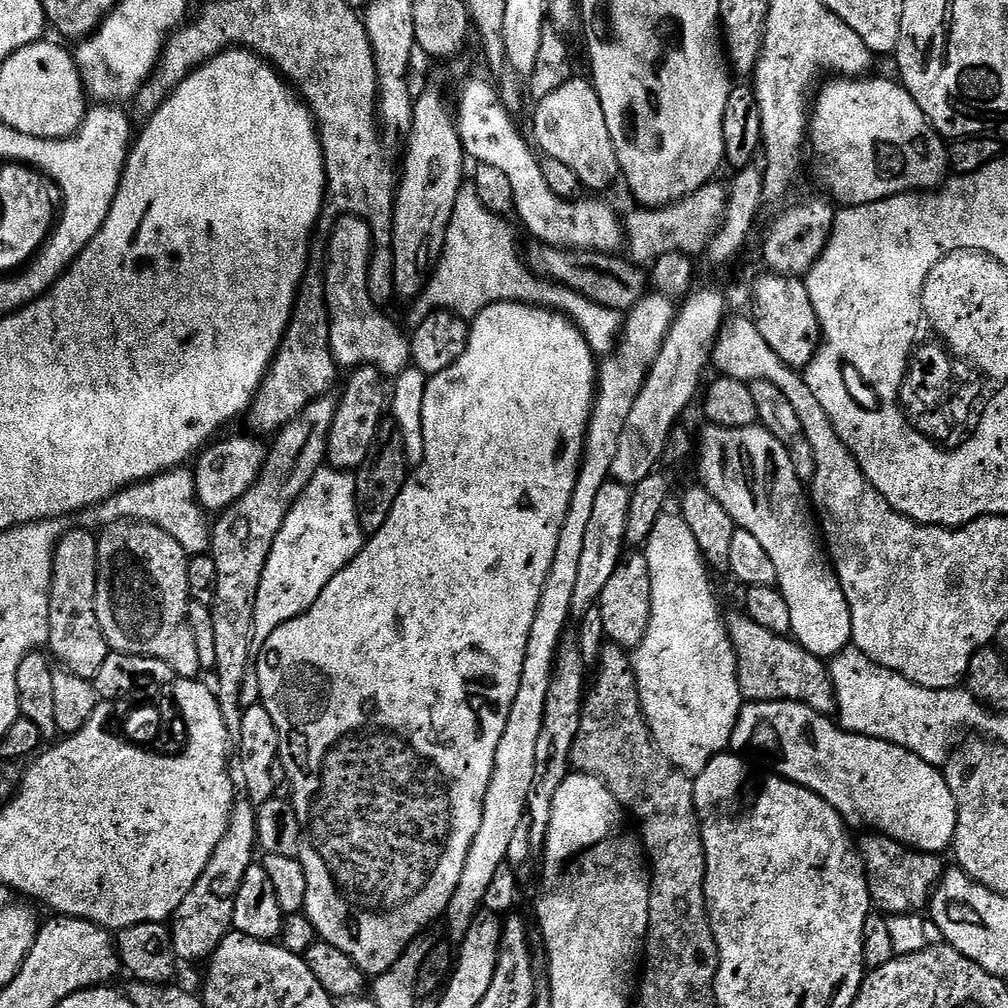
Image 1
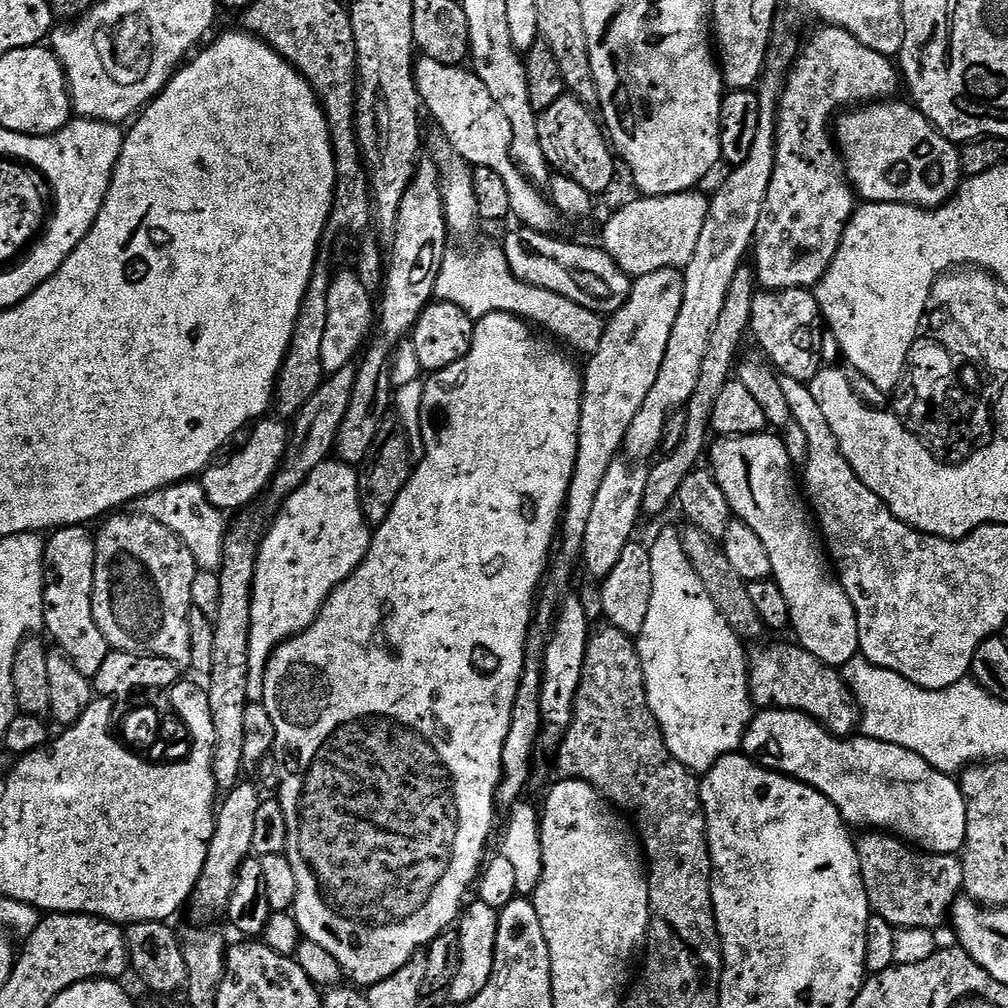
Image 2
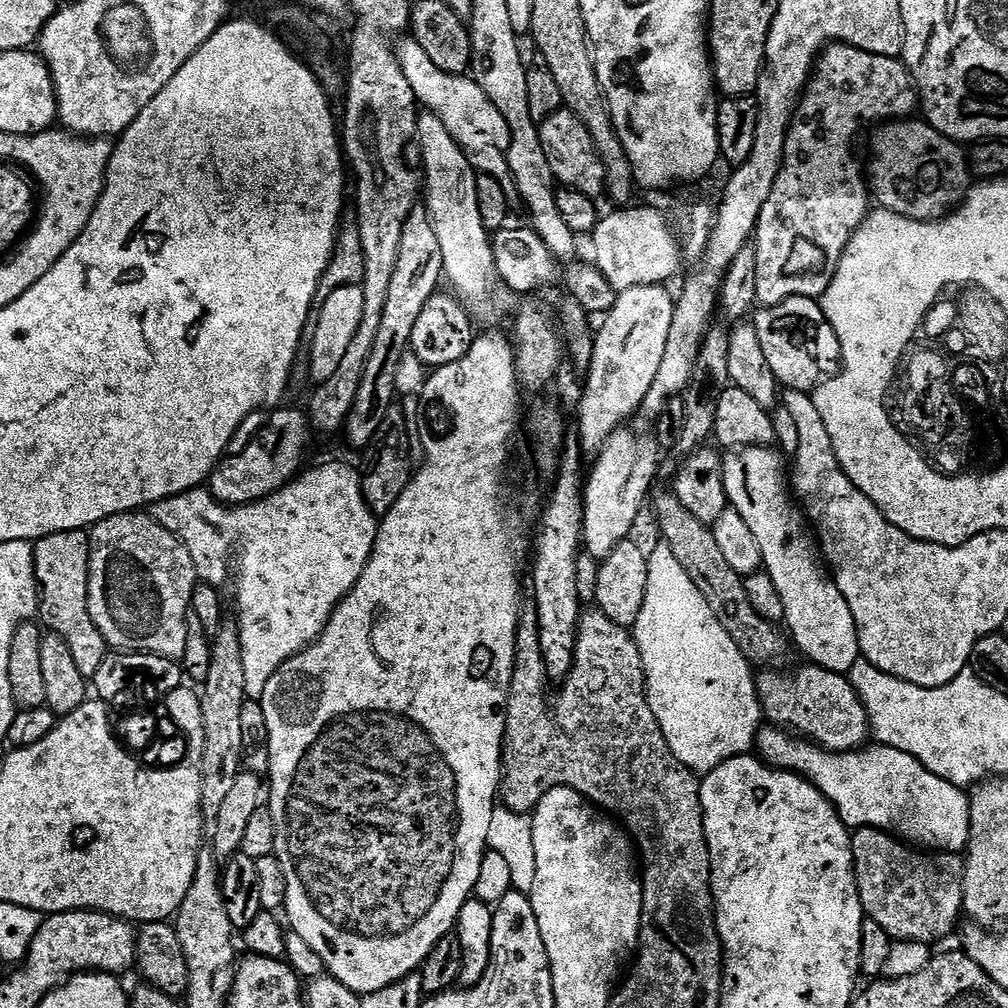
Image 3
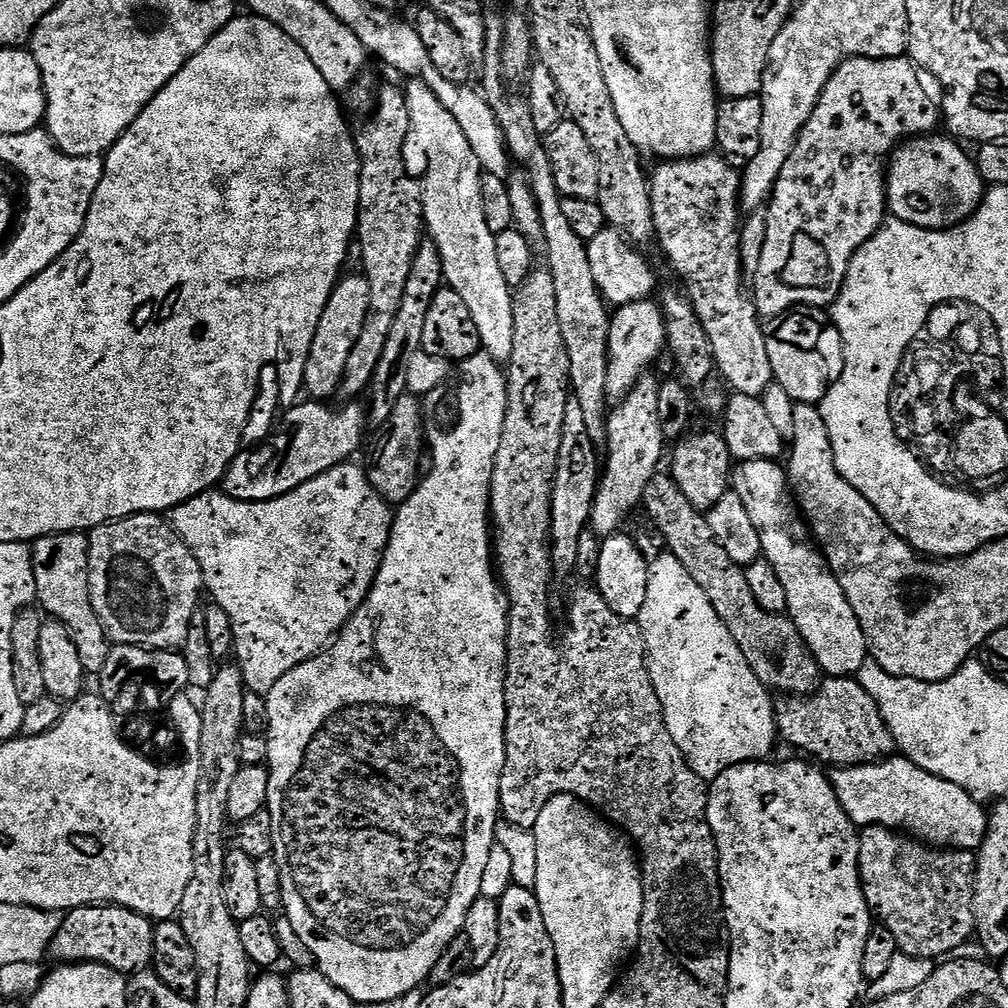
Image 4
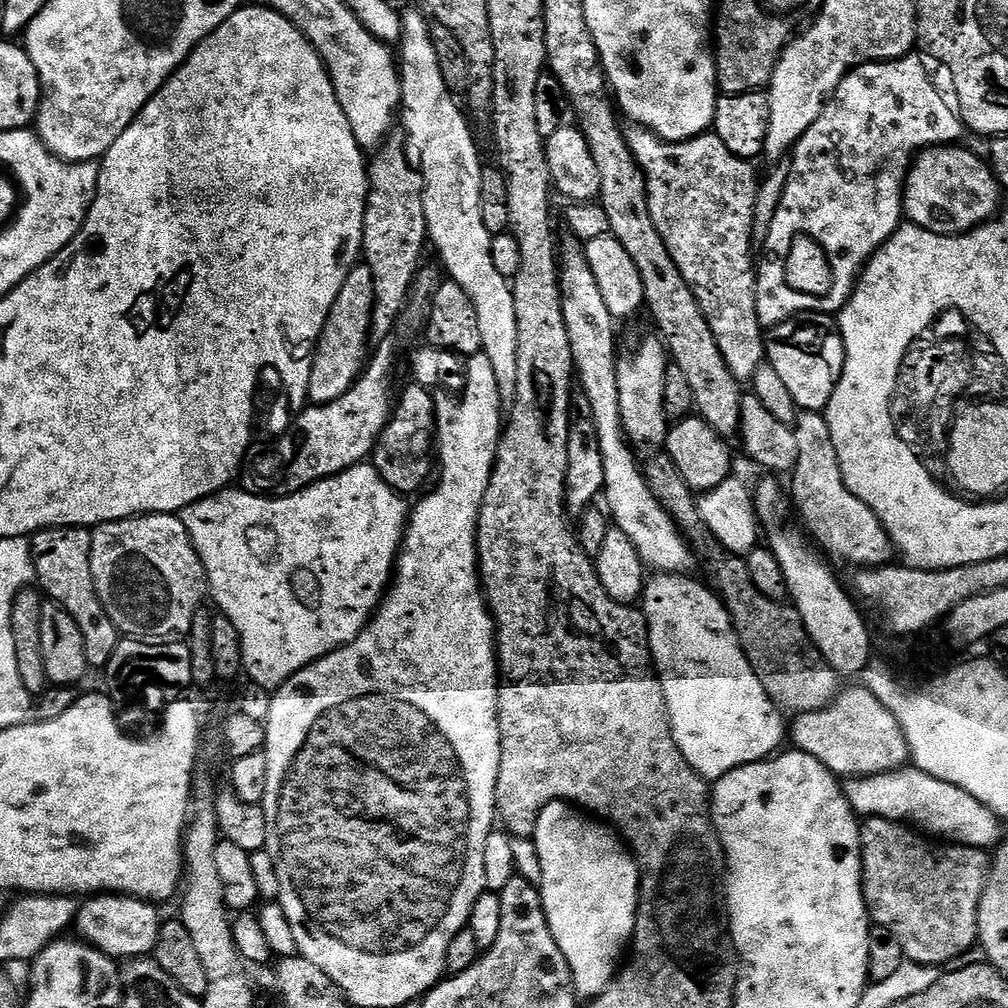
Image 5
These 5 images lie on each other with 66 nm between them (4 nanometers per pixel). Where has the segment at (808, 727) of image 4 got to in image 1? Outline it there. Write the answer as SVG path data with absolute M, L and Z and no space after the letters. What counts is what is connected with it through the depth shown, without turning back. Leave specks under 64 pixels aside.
M746 614L727 617L726 629L736 651L736 674L740 695L745 701L796 700L815 712L835 713L836 695L825 661L807 652L801 644L788 636L762 630Z

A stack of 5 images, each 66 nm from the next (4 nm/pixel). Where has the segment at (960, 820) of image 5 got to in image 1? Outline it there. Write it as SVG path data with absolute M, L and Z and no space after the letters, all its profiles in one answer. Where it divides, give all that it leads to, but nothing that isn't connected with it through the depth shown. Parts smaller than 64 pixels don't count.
M765 700L751 701L741 707L735 730L732 731L730 748L735 755L756 764L760 762L762 764L759 765L766 767L775 775L801 785L803 788L808 788L814 794L821 796L827 804L834 806L834 810L841 816L849 829L864 828L860 830L871 830L873 833L881 836L889 836L891 840L896 840L908 848L915 848L917 852L944 854L944 851L947 853L952 847L952 839L956 833L956 803L954 802L954 794L950 794L950 786L946 786L944 773L937 765L926 763L922 758L918 758L918 754L914 754L902 746L891 744L878 738L863 736L862 734L845 732L835 719L829 718L823 712L815 712L813 708L806 706L804 703L798 703L796 700Z

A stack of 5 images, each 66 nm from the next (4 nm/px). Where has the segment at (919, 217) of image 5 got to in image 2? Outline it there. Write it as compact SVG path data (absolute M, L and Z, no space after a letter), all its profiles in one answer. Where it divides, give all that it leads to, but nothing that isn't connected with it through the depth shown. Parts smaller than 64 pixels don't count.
M877 102L867 105L863 110L848 110L835 121L834 139L837 148L840 149L840 155L844 162L844 171L847 175L848 183L851 184L853 193L855 193L861 201L870 204L913 204L915 208L939 208L940 205L952 199L952 195L955 194L956 189L959 188L962 183L960 148L957 147L953 141L947 140L947 138L921 114L919 108L908 102L905 102L905 104L892 103L896 102Z

